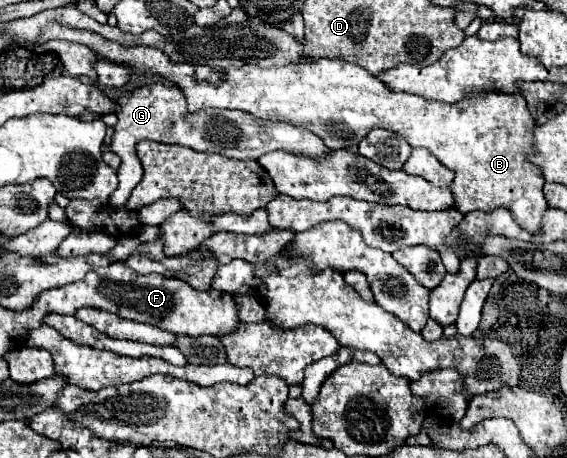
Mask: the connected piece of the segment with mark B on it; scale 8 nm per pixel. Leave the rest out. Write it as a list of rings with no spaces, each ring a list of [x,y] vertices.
[[[48,22],[40,38],[30,46],[40,46],[48,40],[62,38],[88,46],[108,62],[132,66],[144,74],[156,74],[170,80],[186,96],[186,108],[196,112],[200,108],[228,108],[248,112],[260,120],[288,122],[302,126],[320,136],[330,150],[356,148],[358,142],[372,128],[384,128],[400,134],[412,148],[430,150],[446,168],[456,176],[450,186],[454,194],[454,208],[462,214],[472,210],[492,212],[499,207],[508,208],[514,220],[528,232],[538,234],[542,214],[548,208],[542,186],[544,176],[538,166],[528,160],[526,152],[534,150],[534,118],[526,108],[526,100],[520,94],[486,94],[472,90],[456,104],[424,102],[414,94],[392,92],[376,76],[364,68],[338,62],[318,60],[314,64],[296,64],[284,68],[258,68],[256,64],[244,64],[240,68],[220,68],[220,82],[198,82],[192,64],[176,64],[162,50],[148,46],[120,46],[94,32],[70,28],[62,22]]]

